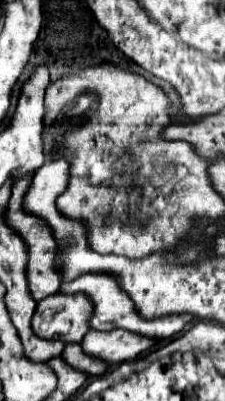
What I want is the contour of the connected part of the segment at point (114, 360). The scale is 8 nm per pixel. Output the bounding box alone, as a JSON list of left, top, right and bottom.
[81,330,155,364]

